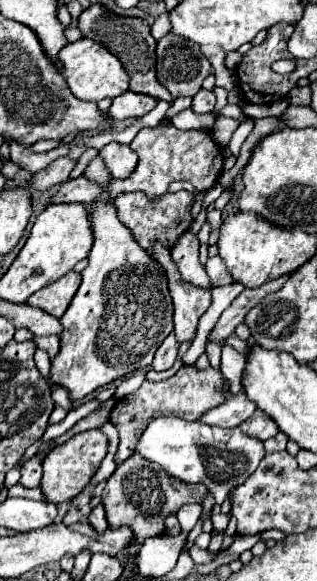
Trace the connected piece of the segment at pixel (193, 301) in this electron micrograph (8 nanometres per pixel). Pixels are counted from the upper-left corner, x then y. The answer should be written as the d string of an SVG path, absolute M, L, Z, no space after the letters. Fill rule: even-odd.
M154 244L154 250L150 252L160 266L166 270L168 276L168 288L174 302L174 334L178 344L190 342L196 336L198 320L212 304L212 296L208 290L202 290L198 286L190 286L188 282L182 282L172 258L170 250L162 244Z

